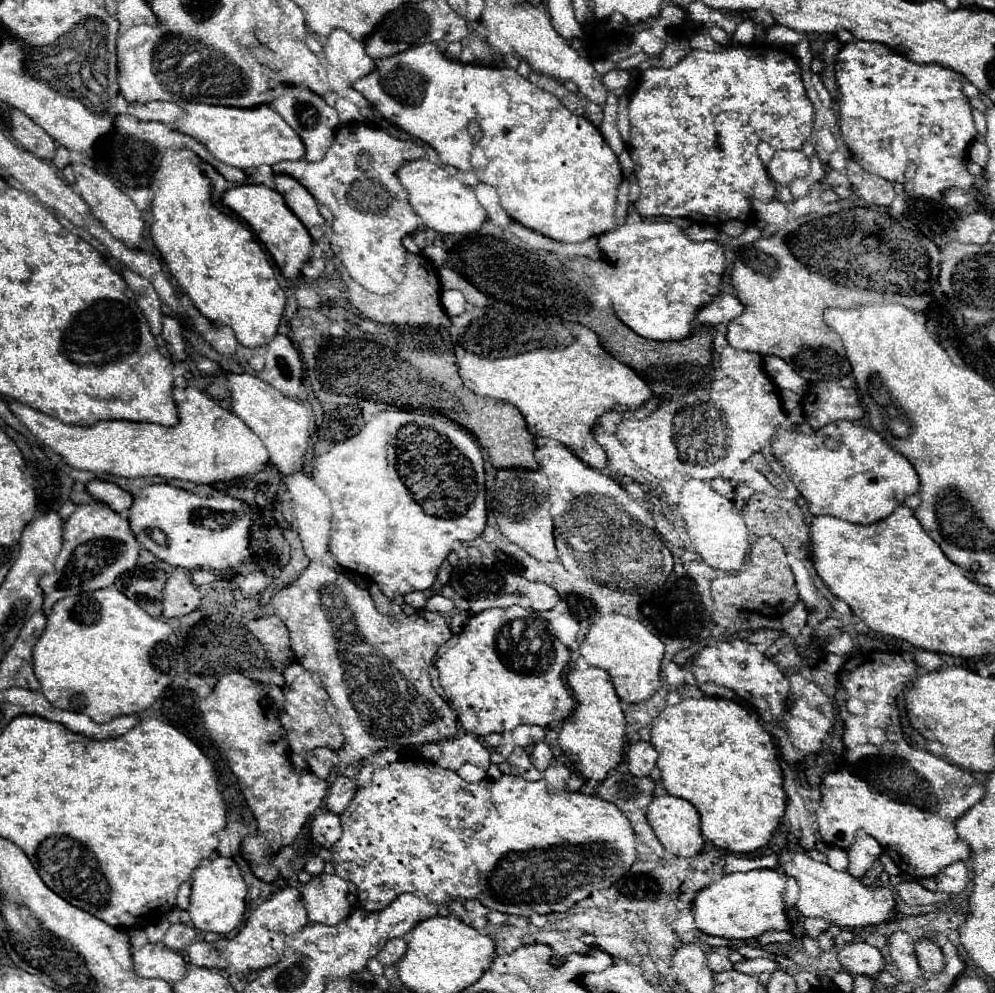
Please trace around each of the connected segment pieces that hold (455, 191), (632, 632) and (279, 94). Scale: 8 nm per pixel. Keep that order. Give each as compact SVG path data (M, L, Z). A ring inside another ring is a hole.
M416 158L414 162L406 162L402 170L398 170L398 180L408 192L410 206L414 214L438 234L473 234L478 232L486 221L486 212L478 204L474 192L462 184L458 176L454 176L448 168L430 162L428 158Z
M614 612L598 618L582 640L580 654L588 664L610 672L616 692L624 702L646 700L660 686L660 660L664 658L664 644L660 638L650 634L642 622L630 616Z
M278 86L274 90L274 102L270 104L270 108L274 108L286 120L286 124L302 138L306 146L306 154L304 154L306 160L310 162L320 160L326 154L334 138L338 116L330 106L326 106L326 102L318 94L310 92L304 86Z

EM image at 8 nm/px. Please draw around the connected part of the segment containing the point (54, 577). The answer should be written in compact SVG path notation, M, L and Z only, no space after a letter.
M96 502L94 506L76 506L76 512L64 522L62 552L56 558L56 568L40 580L40 590L44 594L42 612L48 616L52 606L66 596L110 586L118 574L130 570L136 564L138 552L140 544L130 534L128 520L118 512L110 510L104 502Z

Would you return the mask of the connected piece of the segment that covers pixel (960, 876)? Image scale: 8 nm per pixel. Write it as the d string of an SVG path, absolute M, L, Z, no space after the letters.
M962 860L952 862L950 866L946 866L946 870L942 870L938 876L938 890L946 892L946 894L958 894L968 886L968 868Z

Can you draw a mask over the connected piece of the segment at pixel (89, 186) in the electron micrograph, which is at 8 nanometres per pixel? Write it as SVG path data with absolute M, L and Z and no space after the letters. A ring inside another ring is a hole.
M74 164L74 172L76 172L76 184L74 190L78 190L78 194L82 194L82 200L90 206L90 212L100 220L100 224L120 242L124 242L128 248L138 248L144 236L144 220L142 220L142 212L136 208L136 204L118 188L112 184L110 178L94 172L92 168L84 166L84 164Z

